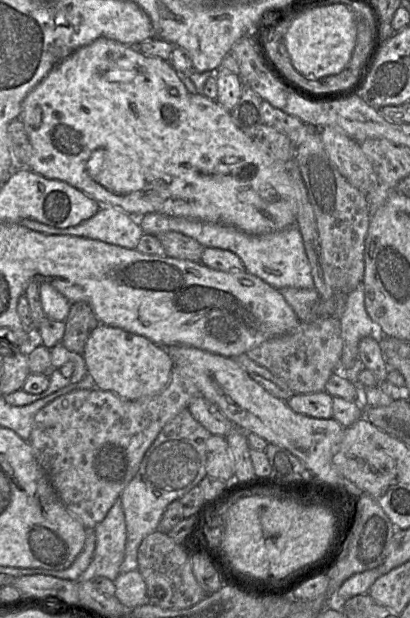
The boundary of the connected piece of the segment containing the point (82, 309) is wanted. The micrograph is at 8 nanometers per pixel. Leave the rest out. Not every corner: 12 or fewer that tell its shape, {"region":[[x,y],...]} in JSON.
{"region":[[86,302],[71,303],[60,342],[81,354],[100,324]]}

